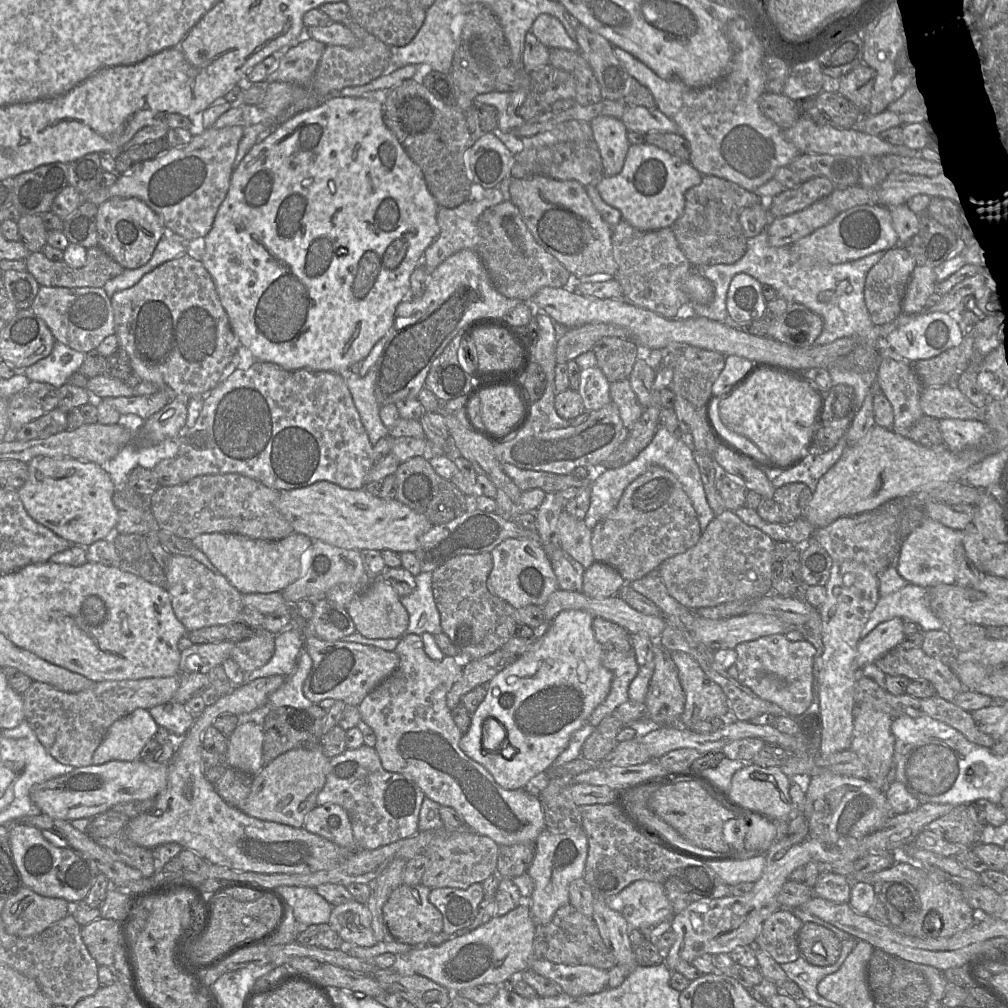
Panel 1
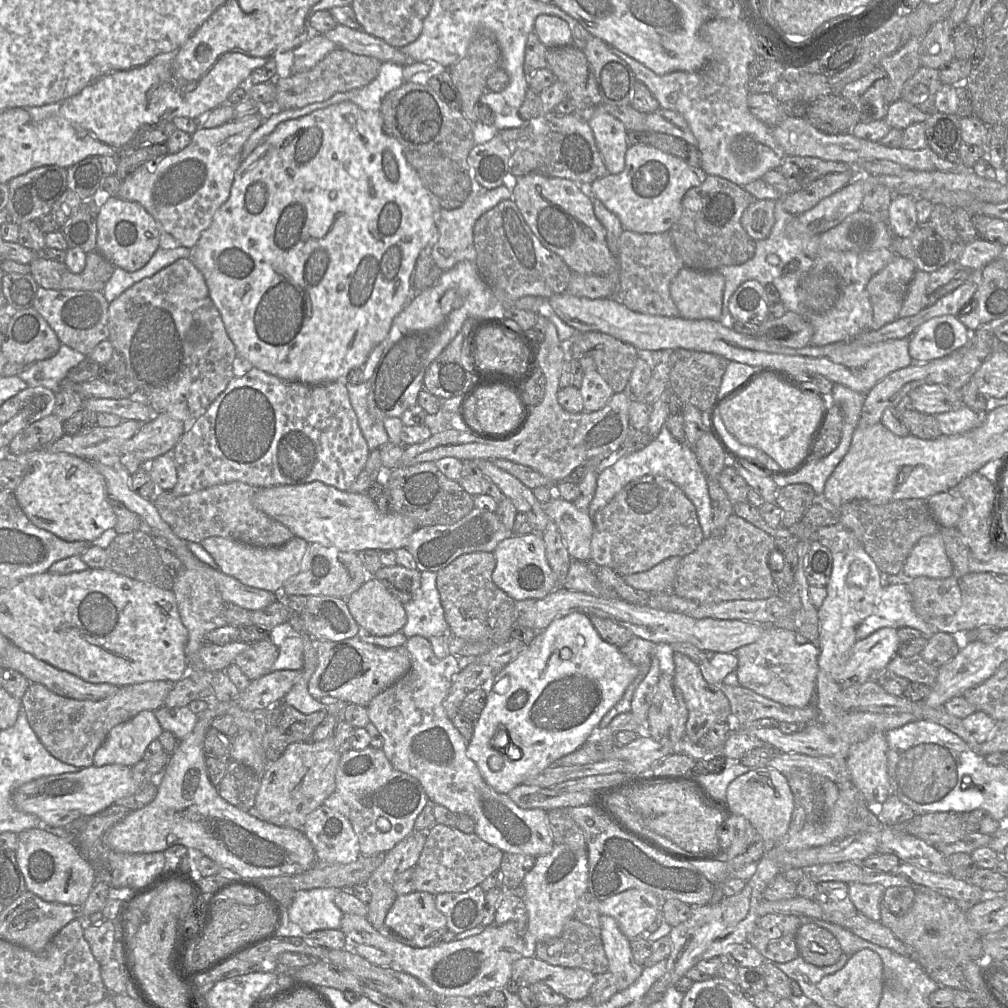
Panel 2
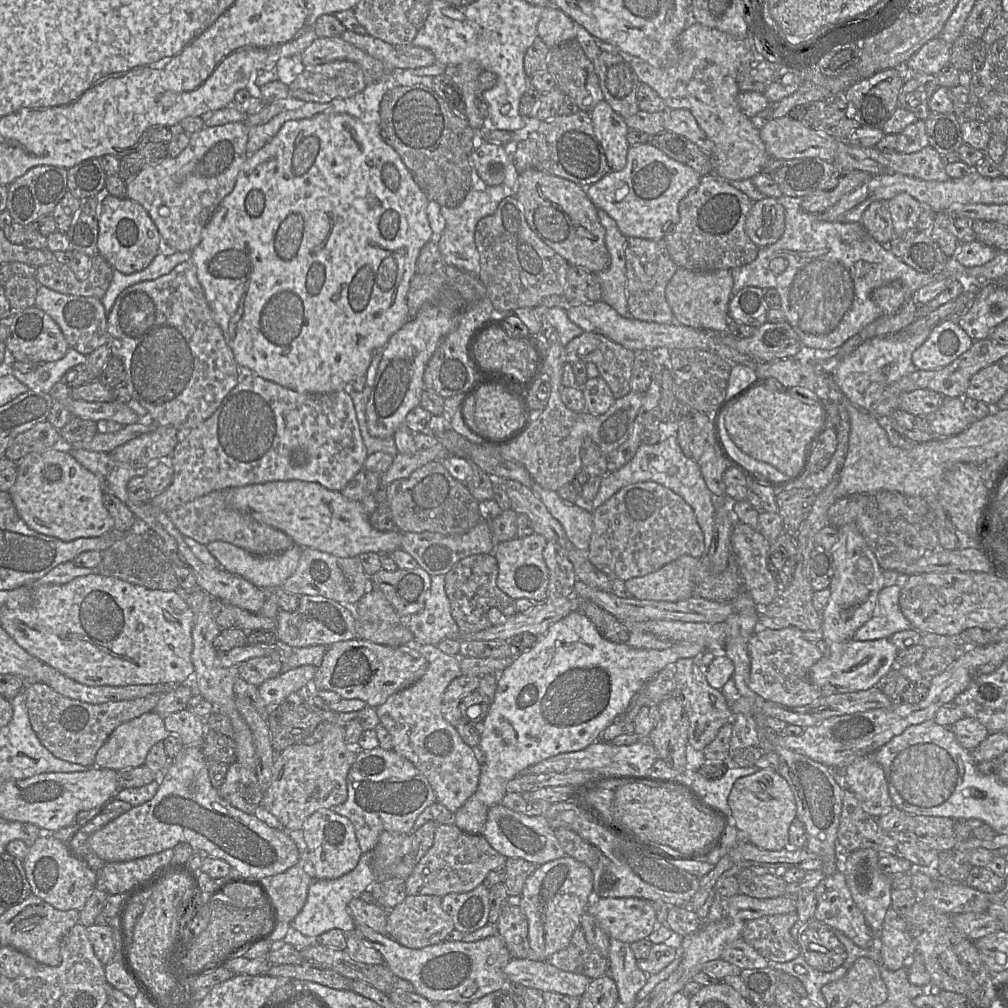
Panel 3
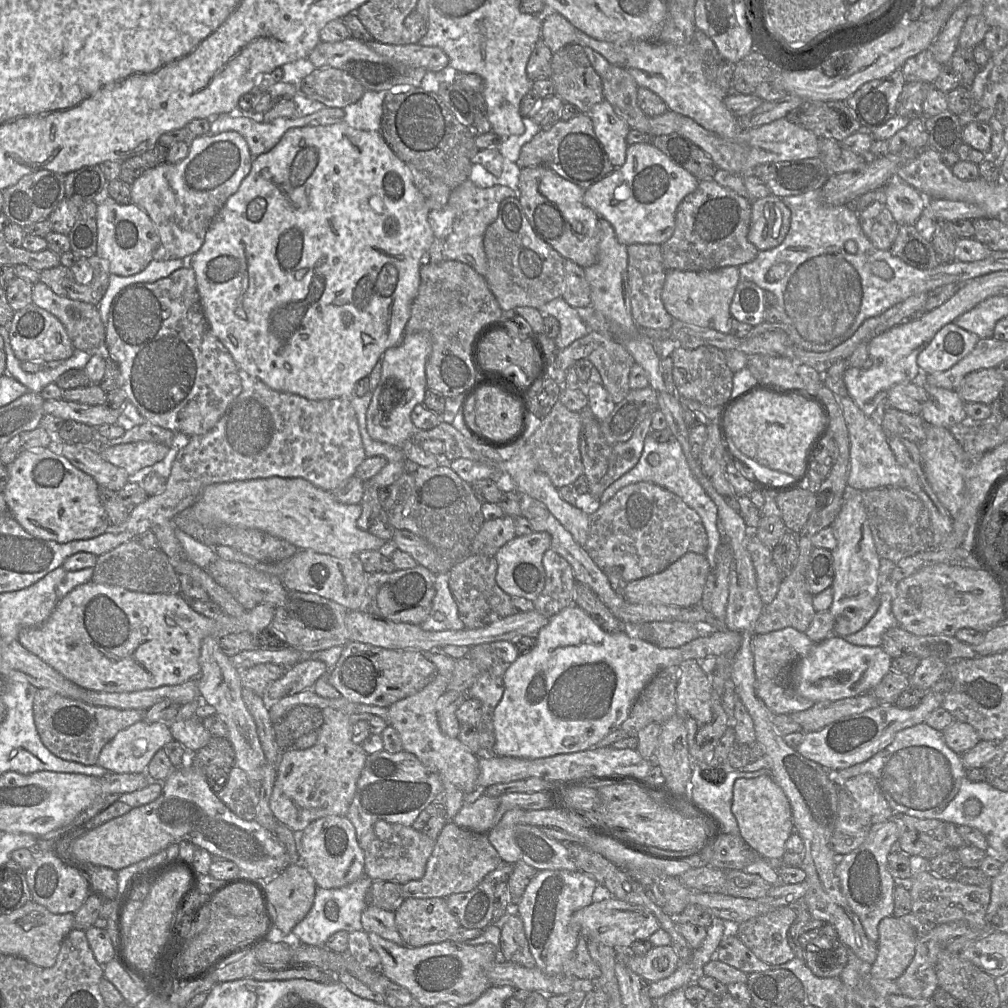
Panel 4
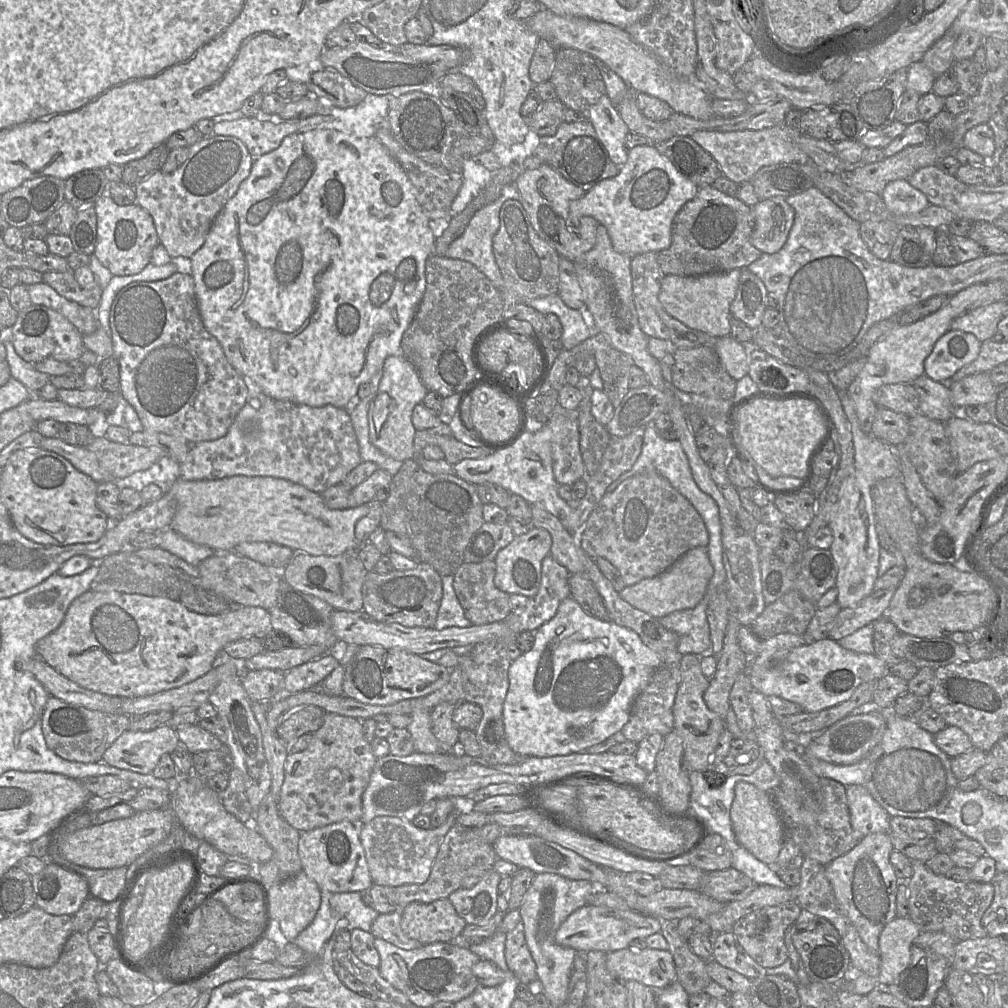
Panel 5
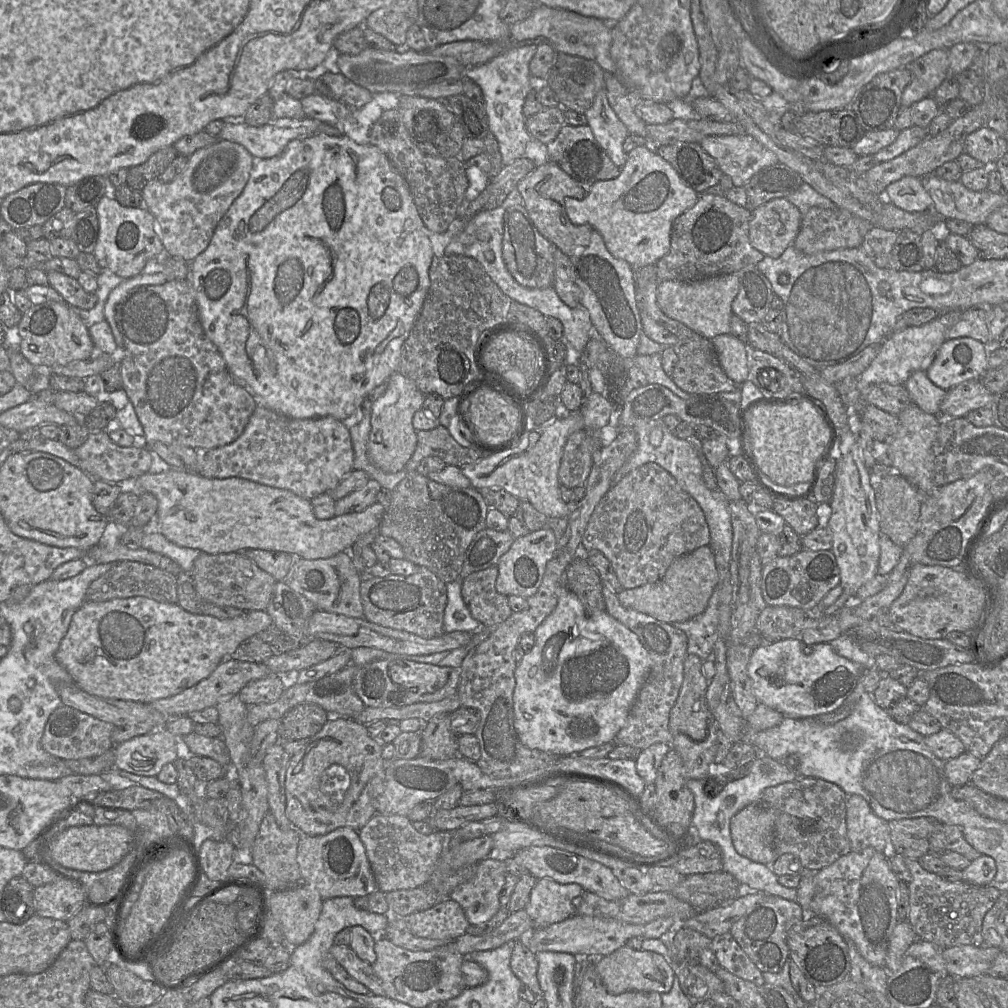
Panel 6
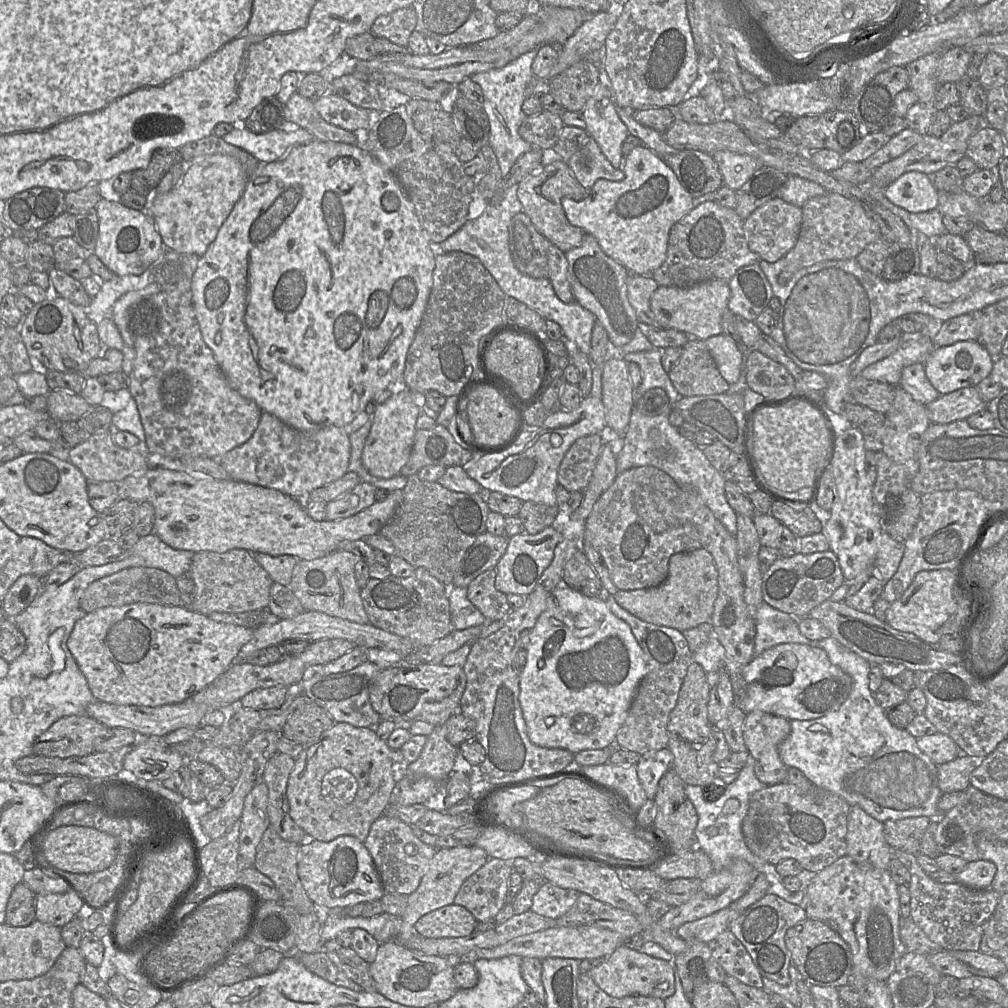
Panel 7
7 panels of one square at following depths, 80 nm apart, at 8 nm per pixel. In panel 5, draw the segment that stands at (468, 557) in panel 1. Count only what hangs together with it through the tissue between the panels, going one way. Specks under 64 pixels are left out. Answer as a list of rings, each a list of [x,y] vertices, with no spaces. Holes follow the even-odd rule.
[[[494,560],[478,563],[462,563],[456,570],[453,588],[463,608],[465,617],[472,625],[483,625],[504,620],[511,612],[510,594],[499,590],[494,584],[496,565]]]

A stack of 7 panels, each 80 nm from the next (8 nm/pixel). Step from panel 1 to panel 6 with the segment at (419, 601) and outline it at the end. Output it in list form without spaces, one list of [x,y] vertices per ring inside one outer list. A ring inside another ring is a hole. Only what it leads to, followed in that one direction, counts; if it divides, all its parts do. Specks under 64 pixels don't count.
[[[460,580],[447,583],[446,589],[447,604],[444,610],[444,632],[475,632],[478,630],[481,624],[471,616],[468,607],[463,601]]]

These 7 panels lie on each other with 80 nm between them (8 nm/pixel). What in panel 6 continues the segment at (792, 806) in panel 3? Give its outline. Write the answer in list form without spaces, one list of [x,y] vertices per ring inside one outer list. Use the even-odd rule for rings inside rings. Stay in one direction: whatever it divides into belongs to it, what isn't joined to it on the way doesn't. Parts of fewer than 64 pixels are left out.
[[[759,803],[737,812],[731,819],[730,830],[733,845],[740,855],[765,865],[772,865],[777,858],[773,845],[773,815]]]

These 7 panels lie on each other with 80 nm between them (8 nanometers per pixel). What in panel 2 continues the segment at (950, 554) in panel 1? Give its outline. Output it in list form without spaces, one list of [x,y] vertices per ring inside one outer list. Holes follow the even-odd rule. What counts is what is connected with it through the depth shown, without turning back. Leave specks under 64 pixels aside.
[[[940,527],[939,532],[933,535],[924,536],[915,544],[903,565],[902,573],[912,579],[920,576],[944,579],[949,578],[954,574],[952,562],[946,554],[940,534]]]

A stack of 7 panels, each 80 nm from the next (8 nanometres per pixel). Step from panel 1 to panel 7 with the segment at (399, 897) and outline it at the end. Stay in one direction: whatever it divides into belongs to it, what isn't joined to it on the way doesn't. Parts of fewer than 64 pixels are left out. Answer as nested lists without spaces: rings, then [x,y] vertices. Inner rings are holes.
[[[453,903],[423,915],[415,923],[415,929],[425,938],[455,938],[473,933],[477,923],[468,909]]]

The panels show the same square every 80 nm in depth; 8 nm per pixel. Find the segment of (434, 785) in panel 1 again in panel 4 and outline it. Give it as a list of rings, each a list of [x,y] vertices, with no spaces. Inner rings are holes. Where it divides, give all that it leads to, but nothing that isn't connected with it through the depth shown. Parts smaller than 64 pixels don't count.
[[[444,652],[431,655],[437,672],[433,680],[422,690],[400,699],[388,707],[389,726],[398,733],[403,751],[415,755],[430,771],[436,773],[443,784],[442,800],[446,809],[446,821],[453,822],[455,815],[465,804],[465,797],[477,787],[479,776],[478,757],[458,738],[444,734],[438,724],[436,702],[447,690],[455,666],[455,659]],[[516,823],[506,827],[494,826],[487,833],[488,839],[503,861],[515,864],[524,862],[537,870],[565,869],[569,871],[579,870],[572,860],[567,846],[562,842],[549,837],[536,826]]]

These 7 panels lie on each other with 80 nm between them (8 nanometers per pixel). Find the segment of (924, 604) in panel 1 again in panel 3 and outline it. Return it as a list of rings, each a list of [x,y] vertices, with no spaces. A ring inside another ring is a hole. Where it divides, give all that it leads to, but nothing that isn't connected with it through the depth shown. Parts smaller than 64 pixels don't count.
[[[898,585],[882,588],[872,617],[858,628],[854,641],[871,641],[890,638],[894,633],[914,629],[902,614],[899,606],[901,588]]]

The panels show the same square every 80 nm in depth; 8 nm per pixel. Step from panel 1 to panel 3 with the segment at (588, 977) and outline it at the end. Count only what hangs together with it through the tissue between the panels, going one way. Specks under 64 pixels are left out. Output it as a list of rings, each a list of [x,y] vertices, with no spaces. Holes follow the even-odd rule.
[[[511,958],[503,969],[508,981],[535,988],[541,993],[551,991],[580,998],[590,978],[561,970],[547,961],[532,958]]]

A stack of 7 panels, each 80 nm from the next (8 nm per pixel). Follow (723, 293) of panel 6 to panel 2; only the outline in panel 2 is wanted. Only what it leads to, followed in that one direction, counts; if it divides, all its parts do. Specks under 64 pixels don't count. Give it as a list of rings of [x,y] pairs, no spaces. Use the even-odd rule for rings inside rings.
[[[682,268],[670,285],[679,316],[688,320],[720,321],[725,280],[717,271]]]

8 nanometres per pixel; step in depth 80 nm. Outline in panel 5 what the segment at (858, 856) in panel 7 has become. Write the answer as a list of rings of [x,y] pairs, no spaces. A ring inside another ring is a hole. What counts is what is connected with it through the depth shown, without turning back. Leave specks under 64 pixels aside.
[[[857,784],[846,786],[850,822],[862,838],[872,833],[889,833],[891,816],[872,797],[869,791]]]

